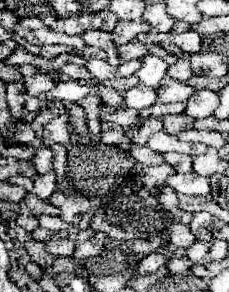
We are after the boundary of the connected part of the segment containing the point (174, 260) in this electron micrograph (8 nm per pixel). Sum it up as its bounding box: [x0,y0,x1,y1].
[166,249,192,275]

